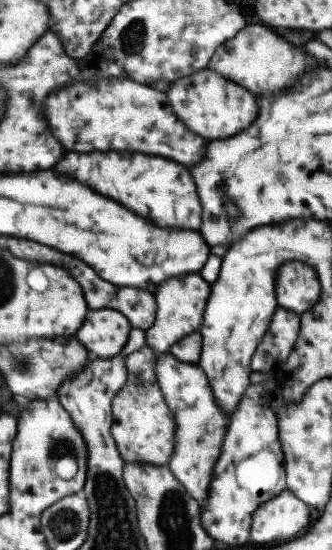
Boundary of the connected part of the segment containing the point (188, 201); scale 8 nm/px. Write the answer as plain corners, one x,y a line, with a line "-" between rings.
107,151
107,153
69,153
63,163
55,167
61,173
75,175
75,179
83,179
83,183
103,191
103,195
119,199
119,203
139,211
139,215
147,215
151,211
151,219
155,223
163,223
163,227
189,227
199,229
203,223
202,199
199,199
197,185
187,167
163,159
151,157
147,153
133,151

